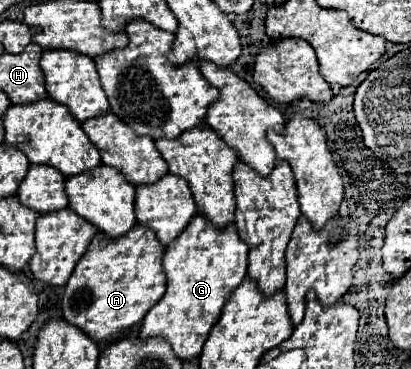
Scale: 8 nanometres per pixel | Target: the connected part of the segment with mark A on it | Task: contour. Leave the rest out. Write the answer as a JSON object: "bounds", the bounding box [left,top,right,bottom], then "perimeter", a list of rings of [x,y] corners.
{"bounds":[62,225,166,343],"perimeter":[[[134,225],[126,235],[118,239],[110,239],[102,233],[96,233],[92,239],[88,251],[78,261],[78,267],[74,267],[72,277],[66,283],[66,291],[62,297],[62,317],[70,325],[82,329],[90,339],[96,343],[108,343],[116,341],[124,333],[128,333],[134,325],[140,325],[150,307],[156,305],[156,301],[166,291],[166,275],[162,271],[162,255],[164,247],[156,239],[156,233],[148,227]]]}

